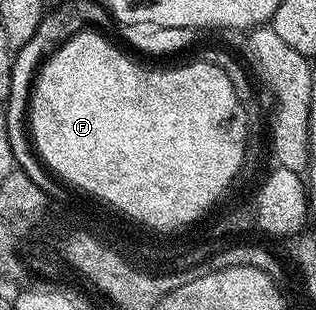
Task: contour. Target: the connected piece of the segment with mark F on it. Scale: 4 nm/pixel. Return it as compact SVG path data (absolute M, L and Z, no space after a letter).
M94 29L81 31L43 62L32 84L32 94L28 104L28 131L32 136L32 146L38 158L47 167L58 168L62 175L70 176L75 184L82 183L84 187L90 188L90 191L106 196L106 199L113 200L113 203L126 208L131 215L136 215L147 223L168 228L193 219L198 215L198 211L202 211L202 208L223 190L223 184L227 180L239 178L238 170L246 159L246 126L248 126L246 108L236 99L232 81L215 64L199 61L199 63L186 63L183 67L166 67L163 71L153 71L150 67L141 67L140 64L133 63L120 48L113 47L102 35L105 34Z

